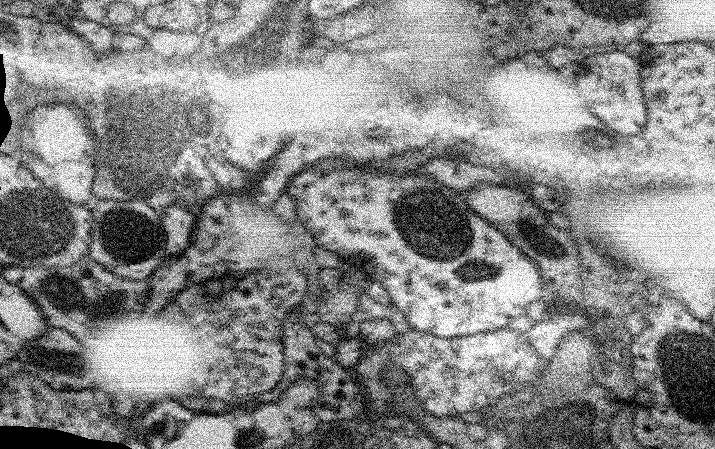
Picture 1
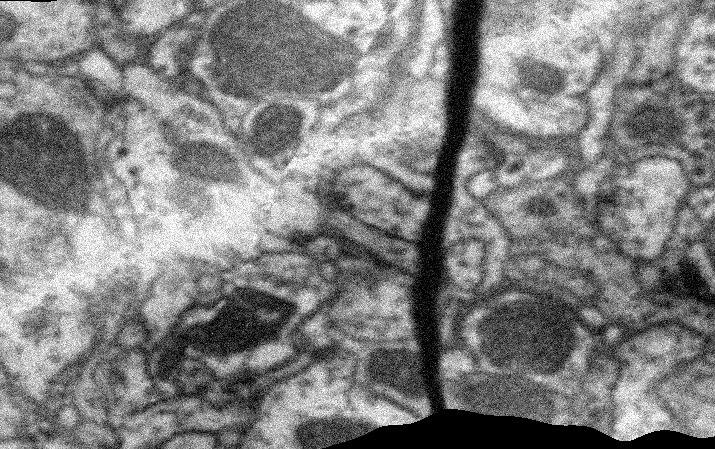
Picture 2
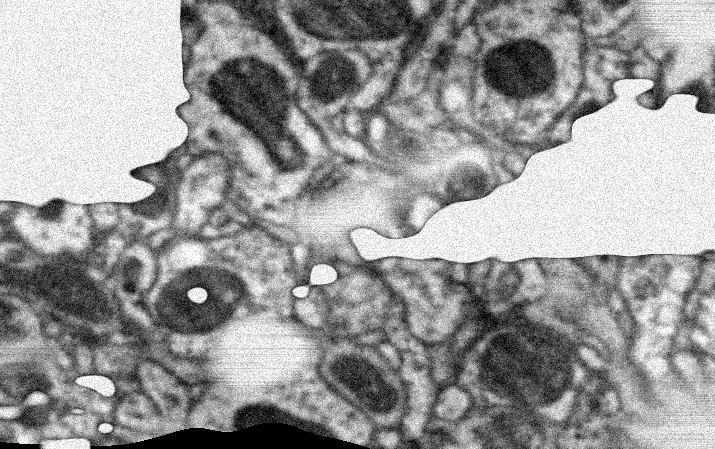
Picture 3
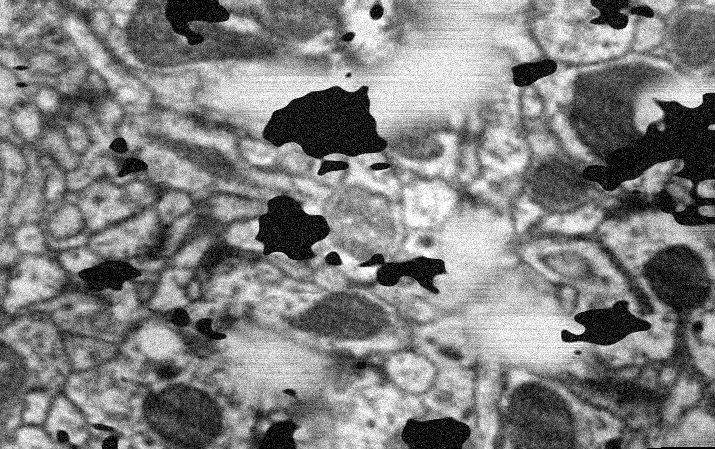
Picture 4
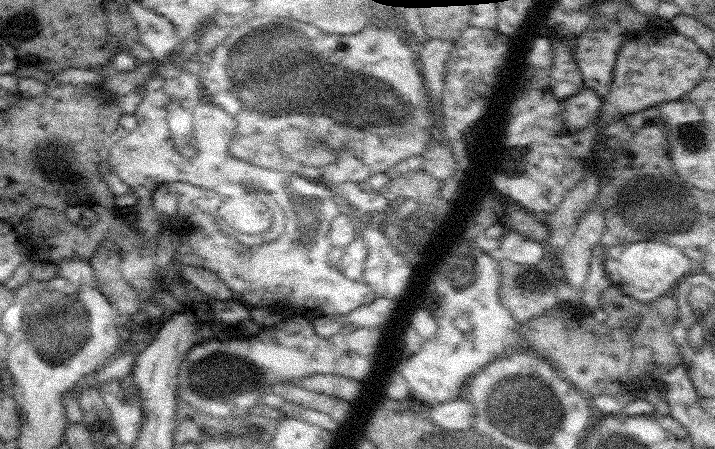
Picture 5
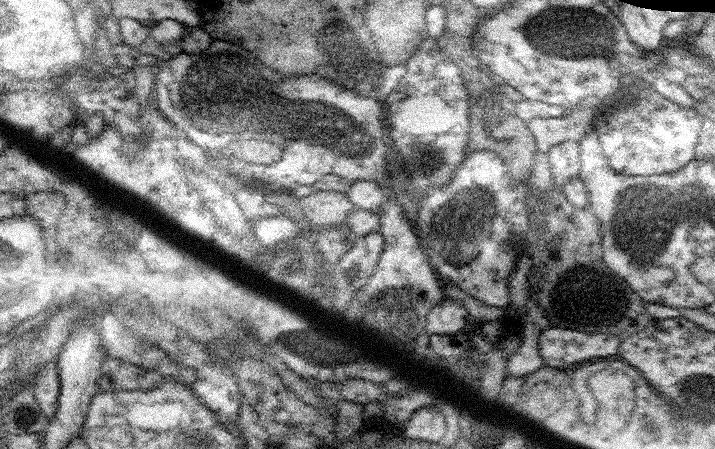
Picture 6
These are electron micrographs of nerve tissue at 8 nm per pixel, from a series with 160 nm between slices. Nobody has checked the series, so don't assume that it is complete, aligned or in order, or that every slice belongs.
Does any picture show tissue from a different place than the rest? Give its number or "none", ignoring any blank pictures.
none

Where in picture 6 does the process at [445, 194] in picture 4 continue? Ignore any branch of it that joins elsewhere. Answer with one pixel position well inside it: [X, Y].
[448, 317]

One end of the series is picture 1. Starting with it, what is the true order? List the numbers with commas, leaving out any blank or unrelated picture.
1, 3, 2, 5, 6, 4

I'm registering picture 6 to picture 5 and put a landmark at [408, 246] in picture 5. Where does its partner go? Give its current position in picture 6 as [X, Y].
[286, 274]

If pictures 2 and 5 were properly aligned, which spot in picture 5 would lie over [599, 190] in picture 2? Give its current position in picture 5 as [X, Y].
[596, 264]

